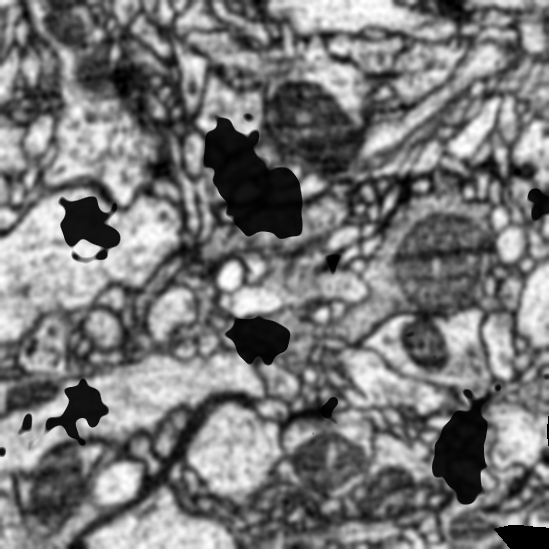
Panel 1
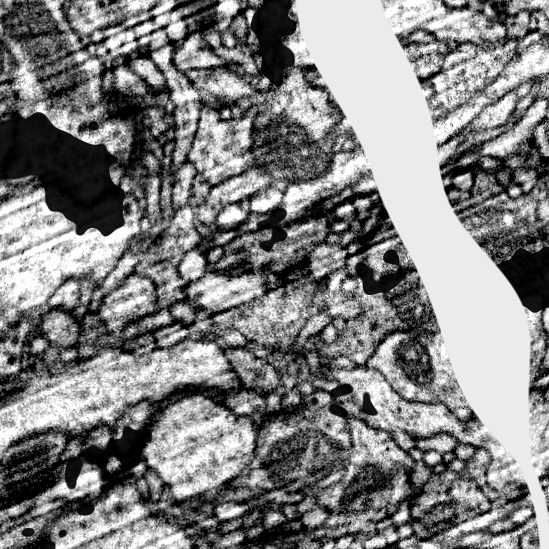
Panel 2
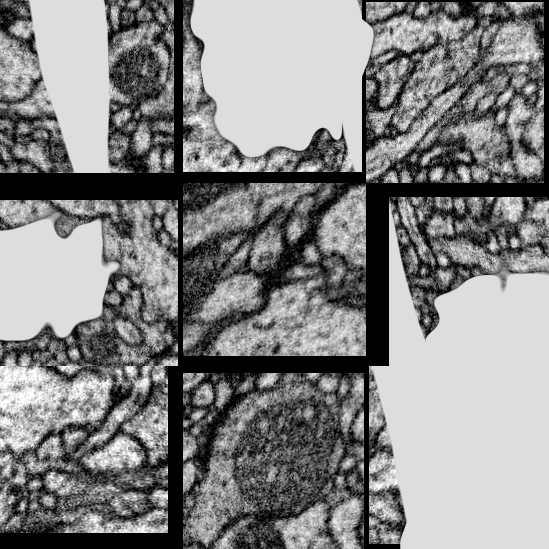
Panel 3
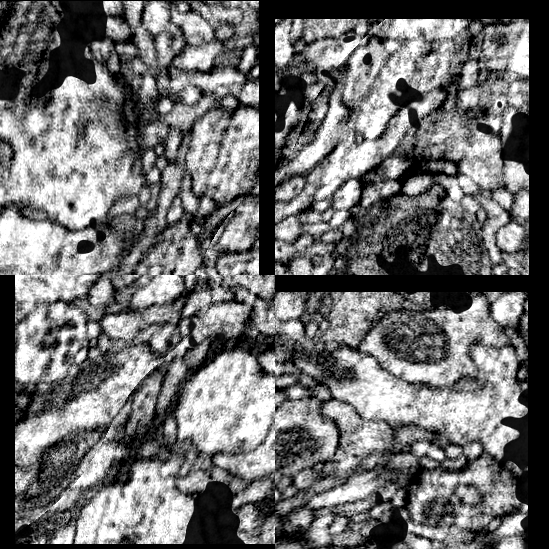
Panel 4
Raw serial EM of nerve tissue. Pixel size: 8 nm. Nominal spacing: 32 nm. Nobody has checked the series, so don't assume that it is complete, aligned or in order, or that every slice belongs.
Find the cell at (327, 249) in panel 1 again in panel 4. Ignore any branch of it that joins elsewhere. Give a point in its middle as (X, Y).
(326, 267)

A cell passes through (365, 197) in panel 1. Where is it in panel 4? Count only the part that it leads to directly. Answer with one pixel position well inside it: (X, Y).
(350, 194)

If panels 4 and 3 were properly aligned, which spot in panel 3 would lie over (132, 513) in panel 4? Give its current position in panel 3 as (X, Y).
(270, 339)

